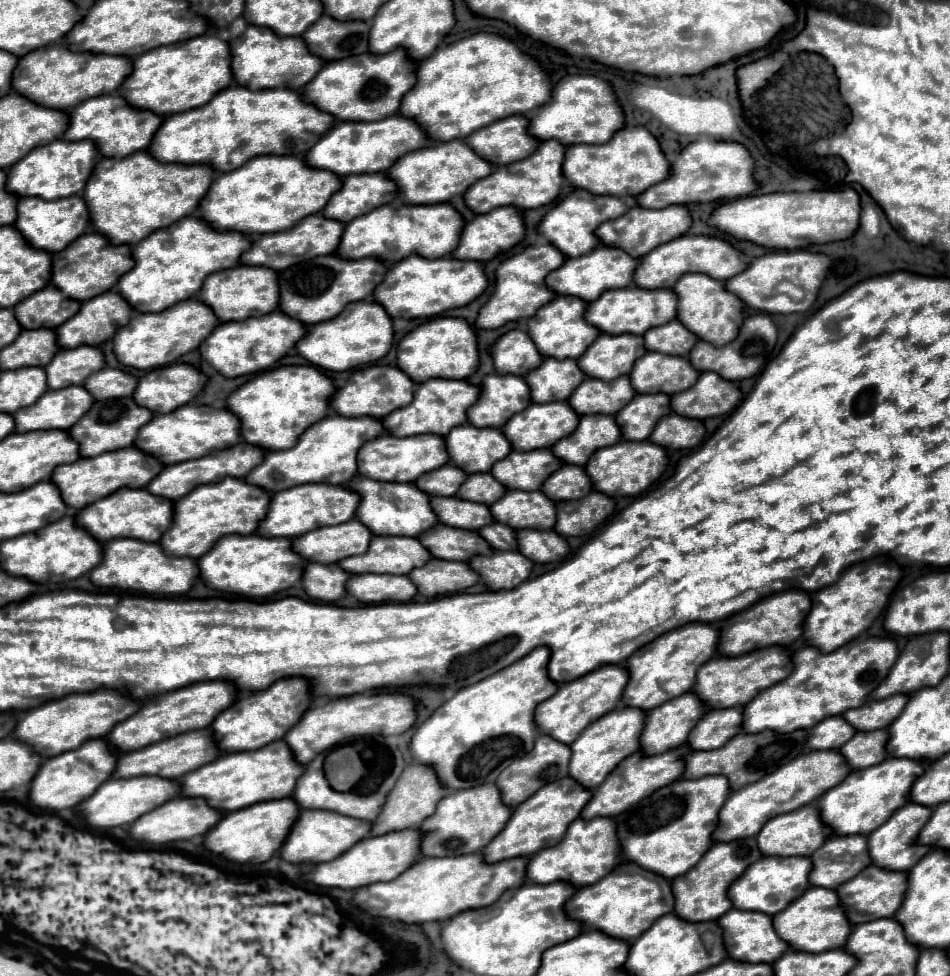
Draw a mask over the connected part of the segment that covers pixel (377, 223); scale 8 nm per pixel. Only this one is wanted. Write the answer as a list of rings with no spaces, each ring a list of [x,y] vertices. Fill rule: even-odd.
[[[392,200],[392,204],[384,204],[384,208],[368,212],[368,216],[350,220],[344,226],[336,256],[344,256],[344,260],[376,258],[384,264],[396,264],[410,254],[418,254],[424,258],[442,258],[448,256],[452,248],[456,248],[462,226],[462,216],[450,204],[408,206],[400,200]]]

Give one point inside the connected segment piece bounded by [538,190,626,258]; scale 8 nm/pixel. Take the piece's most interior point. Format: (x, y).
(570, 225)

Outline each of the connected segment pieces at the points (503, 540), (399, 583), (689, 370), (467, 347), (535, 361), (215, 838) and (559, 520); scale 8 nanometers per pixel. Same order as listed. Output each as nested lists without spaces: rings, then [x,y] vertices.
[[[500,522],[488,524],[488,528],[480,528],[478,534],[484,540],[488,540],[488,544],[492,544],[492,548],[496,550],[516,550],[518,548],[516,534],[506,524],[500,524]]]
[[[354,574],[348,580],[348,594],[364,604],[408,602],[416,596],[416,586],[408,576],[392,574]]]
[[[646,352],[632,366],[630,384],[636,394],[676,394],[696,384],[698,372],[690,366],[688,358],[668,356],[660,352]]]
[[[440,316],[428,320],[408,332],[396,346],[396,366],[410,376],[412,382],[420,384],[430,378],[452,378],[464,380],[468,378],[478,366],[478,346],[476,334],[462,318]]]
[[[510,330],[500,336],[492,346],[494,370],[498,374],[514,374],[524,376],[526,372],[540,366],[542,356],[532,344],[532,338],[522,330]]]
[[[292,798],[270,800],[264,804],[252,804],[248,808],[228,812],[218,820],[214,828],[208,830],[204,838],[204,848],[208,852],[224,856],[224,860],[228,862],[262,864],[280,850],[284,836],[288,836],[288,828],[292,828],[292,824],[296,822],[296,816],[298,816],[298,804]]]
[[[590,492],[580,500],[556,504],[554,532],[562,536],[588,536],[614,512],[612,498],[602,492]]]

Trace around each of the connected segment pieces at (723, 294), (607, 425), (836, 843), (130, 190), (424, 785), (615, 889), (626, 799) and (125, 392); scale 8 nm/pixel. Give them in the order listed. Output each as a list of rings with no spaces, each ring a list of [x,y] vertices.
[[[688,274],[688,276],[682,276],[672,288],[674,294],[678,296],[678,320],[700,340],[706,340],[714,346],[724,346],[732,342],[744,320],[742,318],[744,304],[722,286],[724,286],[722,282],[712,280],[710,276]]]
[[[580,416],[576,432],[564,440],[558,440],[552,446],[552,452],[556,452],[564,464],[584,466],[596,448],[616,444],[620,438],[622,434],[614,422],[614,416]]]
[[[830,836],[812,856],[812,872],[808,880],[812,886],[838,888],[870,864],[866,838],[856,836]]]
[[[146,150],[134,152],[124,158],[100,158],[94,164],[92,176],[88,178],[88,184],[84,186],[82,198],[90,212],[90,224],[96,232],[102,236],[108,236],[112,244],[128,244],[134,246],[144,236],[152,234],[156,228],[166,228],[168,224],[174,224],[180,218],[186,218],[198,210],[200,196],[208,192],[208,184],[212,184],[212,168],[202,164],[164,164],[154,160]]]
[[[410,764],[396,780],[392,792],[386,796],[380,816],[372,822],[370,836],[382,836],[382,834],[388,834],[394,830],[418,828],[424,818],[432,816],[432,812],[436,810],[436,804],[442,800],[442,796],[444,796],[444,788],[436,780],[436,774],[432,772],[432,768],[422,766],[422,764]]]
[[[622,862],[608,876],[604,876],[604,880],[588,888],[578,888],[564,904],[564,910],[572,920],[580,920],[586,926],[604,932],[606,936],[630,942],[648,930],[660,916],[672,912],[672,906],[674,898],[668,880],[656,876],[654,872],[644,872],[644,868],[636,868],[636,864]]]
[[[680,746],[680,748],[676,748],[672,752],[664,752],[660,756],[642,756],[640,752],[636,752],[636,754],[628,756],[628,758],[624,758],[608,774],[608,778],[602,782],[602,786],[592,792],[592,798],[584,806],[580,816],[584,820],[596,818],[596,816],[604,816],[604,818],[618,816],[620,812],[626,812],[628,808],[632,808],[632,804],[638,804],[640,800],[644,800],[644,796],[650,796],[652,792],[660,790],[662,786],[672,784],[674,780],[678,780],[682,776],[684,762],[680,760],[680,756],[682,756],[684,750],[688,750],[688,746]]]
[[[102,368],[88,376],[88,380],[82,384],[94,400],[110,400],[120,396],[132,396],[136,388],[136,380],[116,368]]]

